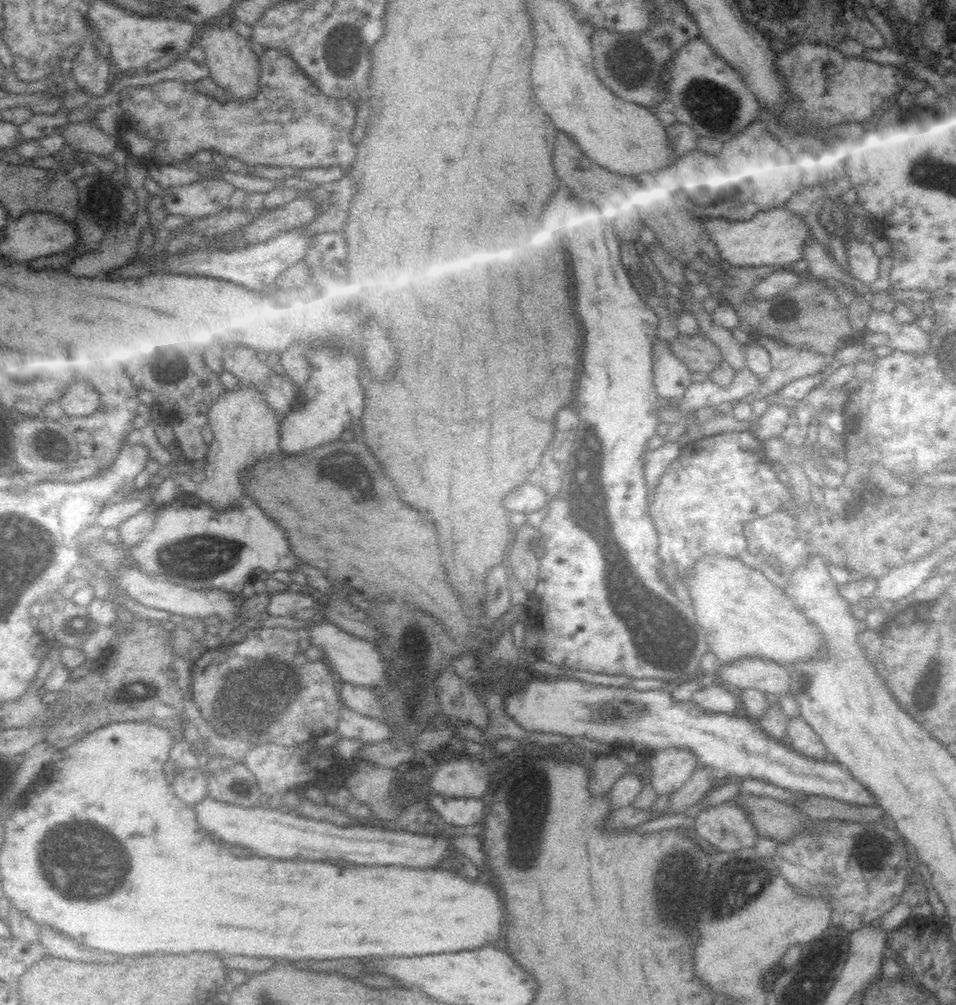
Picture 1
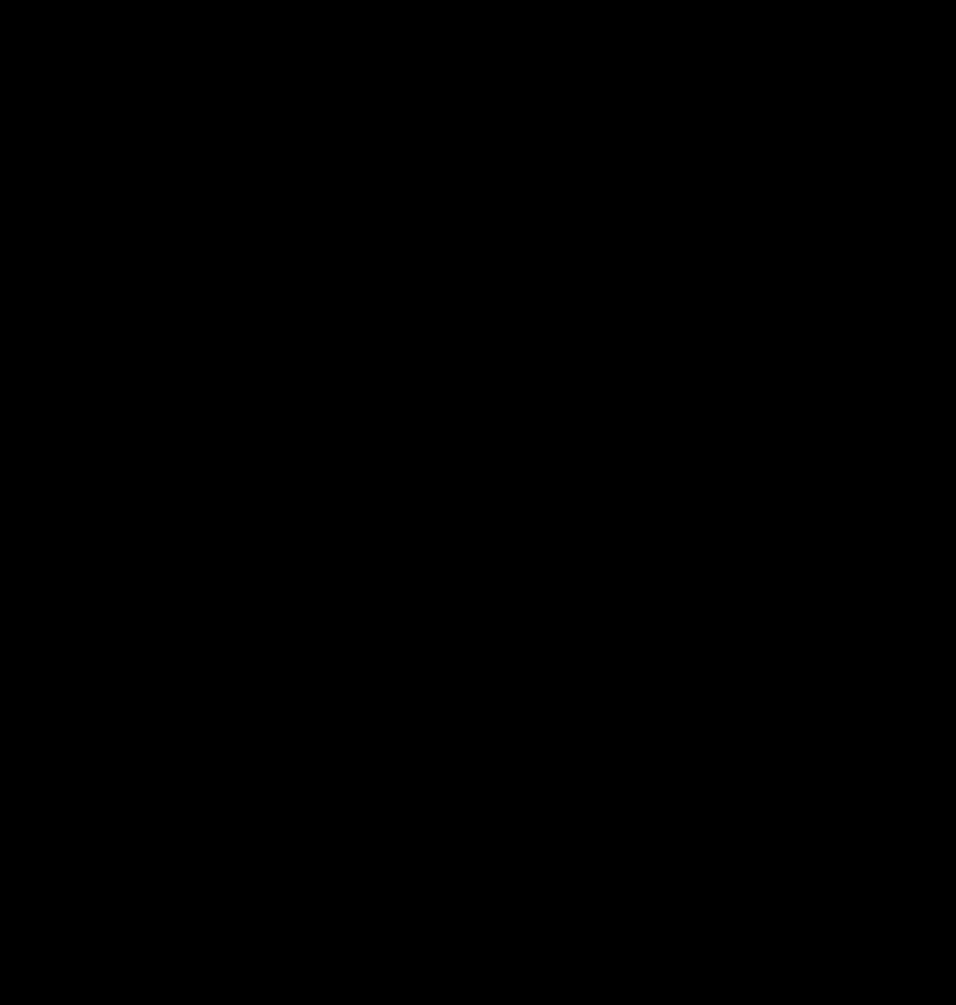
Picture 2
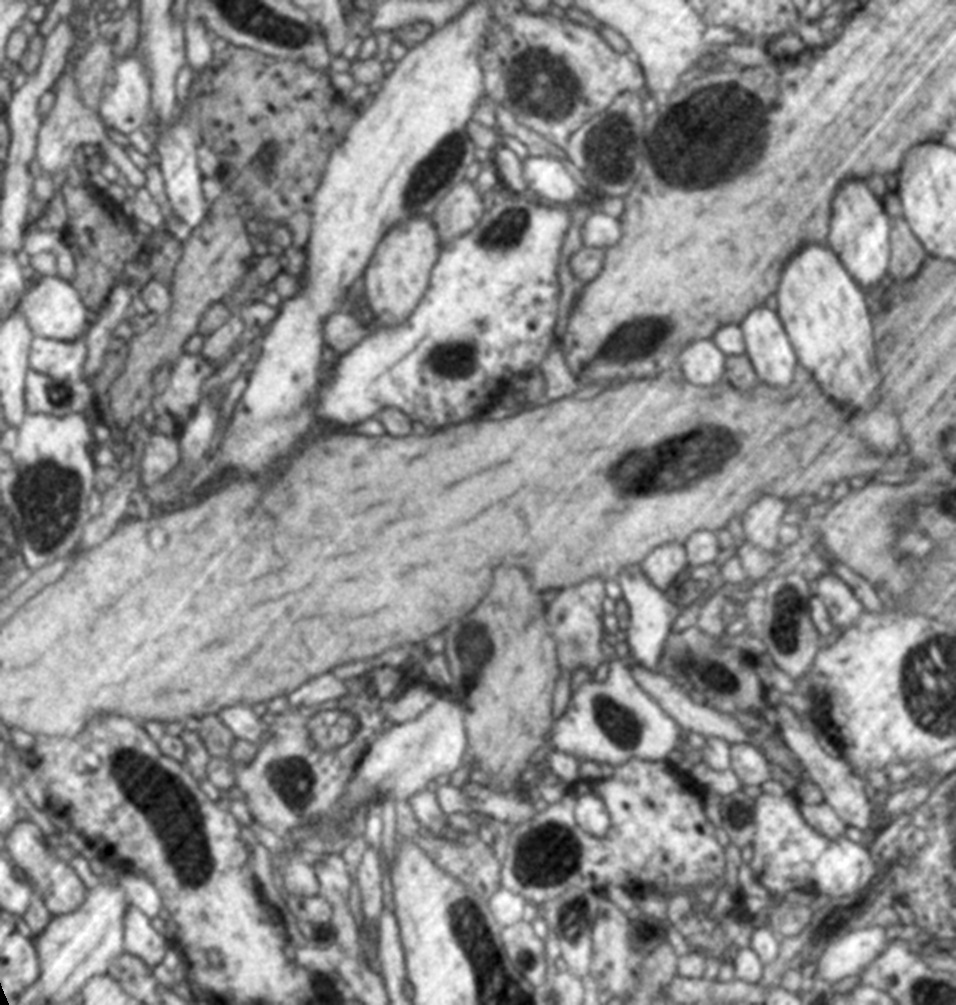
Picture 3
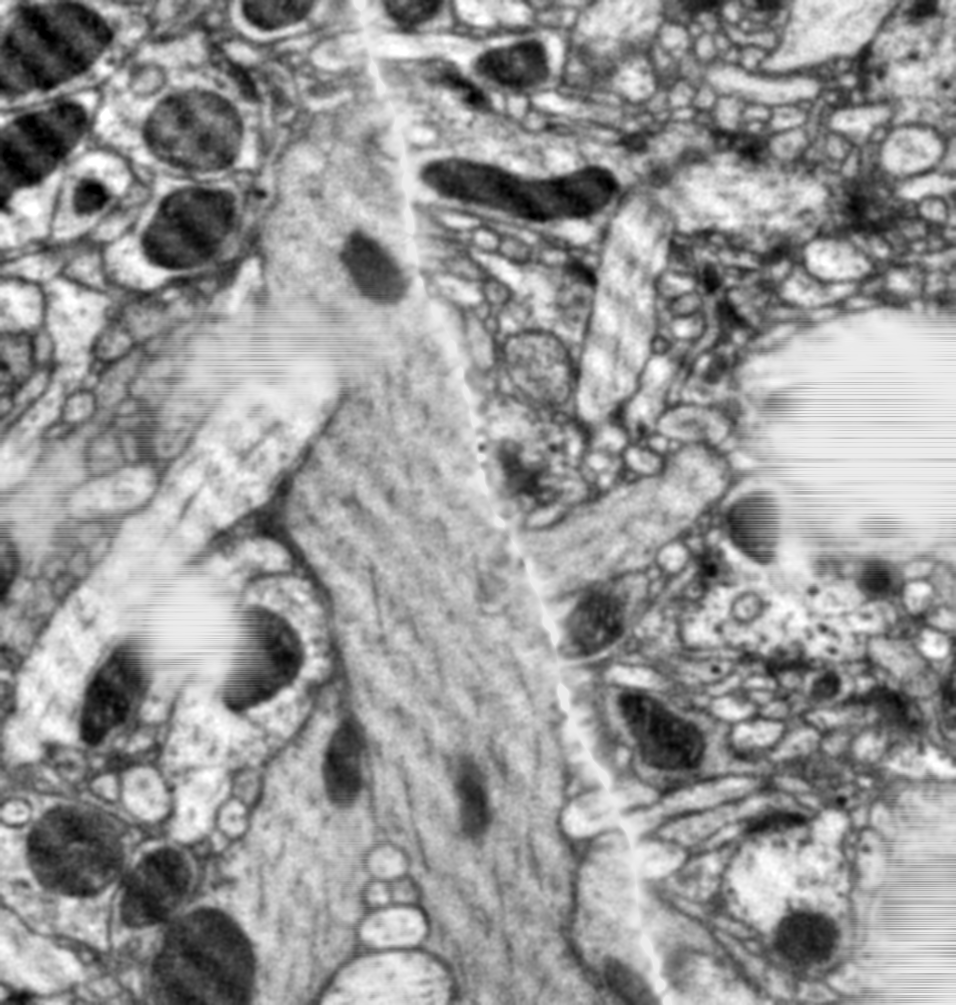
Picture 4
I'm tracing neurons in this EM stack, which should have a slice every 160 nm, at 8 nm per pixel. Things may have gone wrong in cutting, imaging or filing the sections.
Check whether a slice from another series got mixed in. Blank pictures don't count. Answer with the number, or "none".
none

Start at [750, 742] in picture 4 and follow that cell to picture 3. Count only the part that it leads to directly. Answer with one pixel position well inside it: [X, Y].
[749, 764]

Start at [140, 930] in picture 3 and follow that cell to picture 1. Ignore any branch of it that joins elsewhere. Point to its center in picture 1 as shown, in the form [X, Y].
[135, 42]

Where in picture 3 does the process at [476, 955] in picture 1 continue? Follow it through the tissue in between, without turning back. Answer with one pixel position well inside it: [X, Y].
[860, 236]

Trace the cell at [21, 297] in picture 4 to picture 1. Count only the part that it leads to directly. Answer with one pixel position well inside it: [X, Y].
[775, 237]

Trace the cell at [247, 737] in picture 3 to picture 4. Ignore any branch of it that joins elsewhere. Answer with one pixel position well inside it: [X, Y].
[468, 294]

